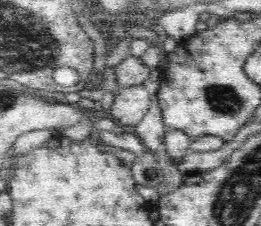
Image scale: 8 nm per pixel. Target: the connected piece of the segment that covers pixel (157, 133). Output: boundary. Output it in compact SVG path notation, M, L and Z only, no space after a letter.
M153 96L153 103L148 113L130 129L144 145L144 148L150 151L157 151L162 147L167 130L162 122L161 108L154 100L155 98L156 96Z

